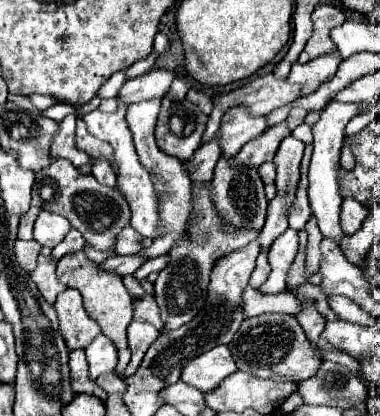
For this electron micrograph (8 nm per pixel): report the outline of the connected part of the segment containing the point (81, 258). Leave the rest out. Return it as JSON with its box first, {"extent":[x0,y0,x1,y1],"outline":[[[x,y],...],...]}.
{"extent":[57,252,133,378],"outline":[[[75,252],[75,254],[63,256],[57,264],[57,278],[59,278],[61,284],[81,292],[87,314],[101,326],[101,332],[113,340],[113,344],[119,352],[119,364],[115,368],[115,372],[119,374],[119,378],[123,378],[125,368],[127,368],[129,358],[131,358],[131,352],[129,352],[129,346],[127,346],[127,326],[133,320],[131,296],[125,290],[123,280],[115,274],[103,274],[95,262],[87,260],[85,252]]]}

